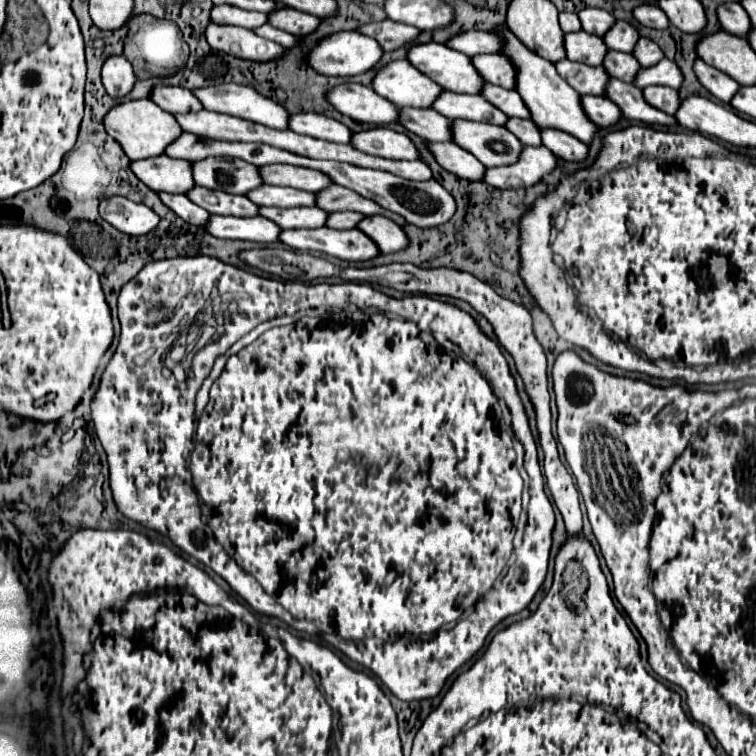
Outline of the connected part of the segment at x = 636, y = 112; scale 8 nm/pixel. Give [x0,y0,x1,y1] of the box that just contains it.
[604,77,676,125]

